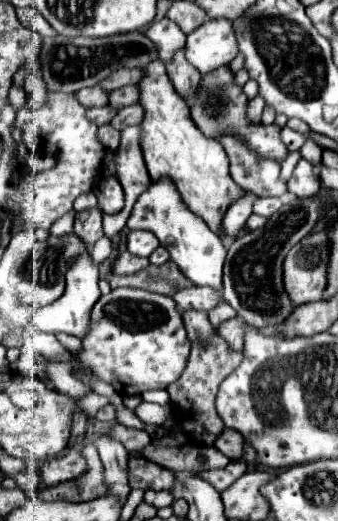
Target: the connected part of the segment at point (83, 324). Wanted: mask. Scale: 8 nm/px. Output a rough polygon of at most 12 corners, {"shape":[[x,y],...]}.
{"shape":[[80,253],[66,291],[38,309],[32,327],[84,339],[100,297],[98,265]]}

